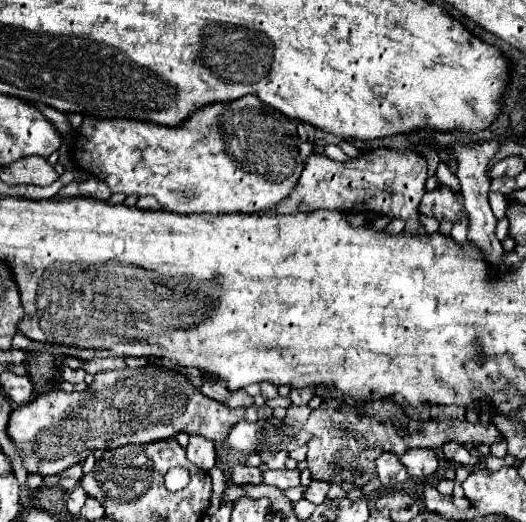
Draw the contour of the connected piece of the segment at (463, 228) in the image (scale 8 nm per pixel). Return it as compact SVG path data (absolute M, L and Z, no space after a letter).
M463 219L463 221L457 221L455 225L453 225L453 231L451 231L451 237L453 237L453 241L457 243L457 245L467 245L467 219Z

